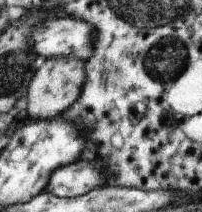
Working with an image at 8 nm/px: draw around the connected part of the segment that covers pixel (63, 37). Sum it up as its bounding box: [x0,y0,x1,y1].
[30,17,96,60]

